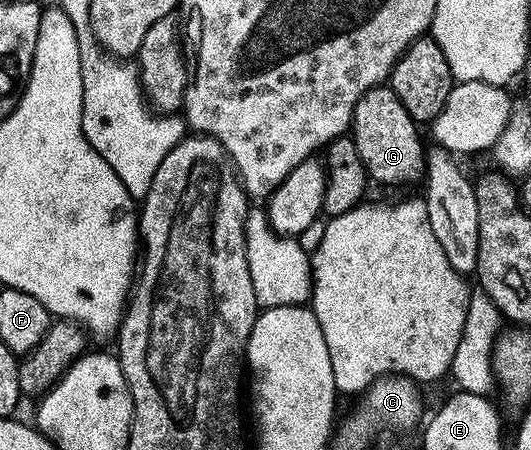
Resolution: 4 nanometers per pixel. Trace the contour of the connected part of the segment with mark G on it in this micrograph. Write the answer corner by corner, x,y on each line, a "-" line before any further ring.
383,85
368,89
360,97
360,101
356,101
349,134
354,140
360,161
366,167
367,176
373,182
375,179
378,183
414,183
417,179
419,182
424,175
424,144
422,145
418,131
420,131
419,124
410,118
408,109
404,109
404,105
400,105
400,97
396,97
396,93
391,87

